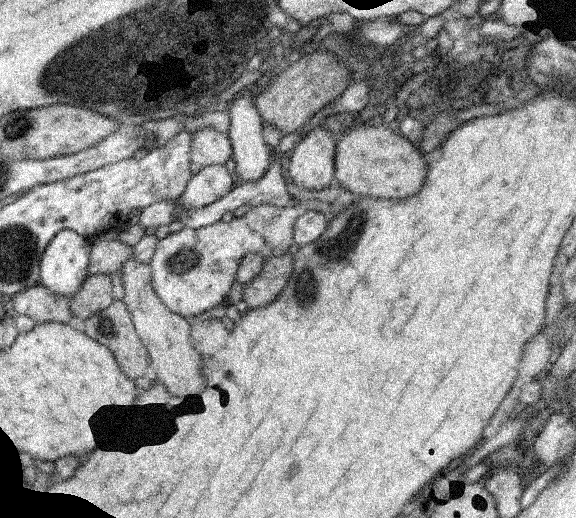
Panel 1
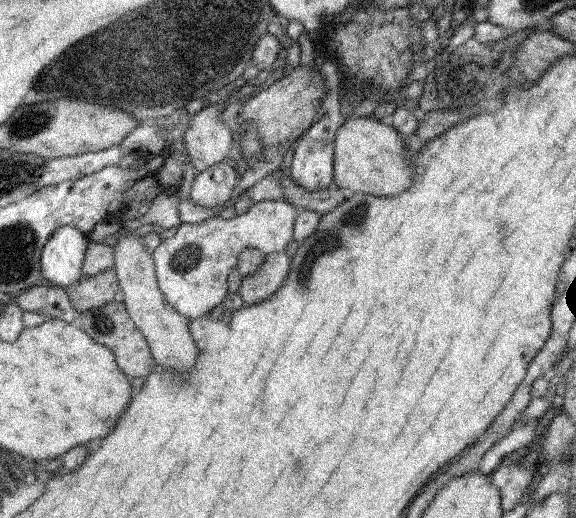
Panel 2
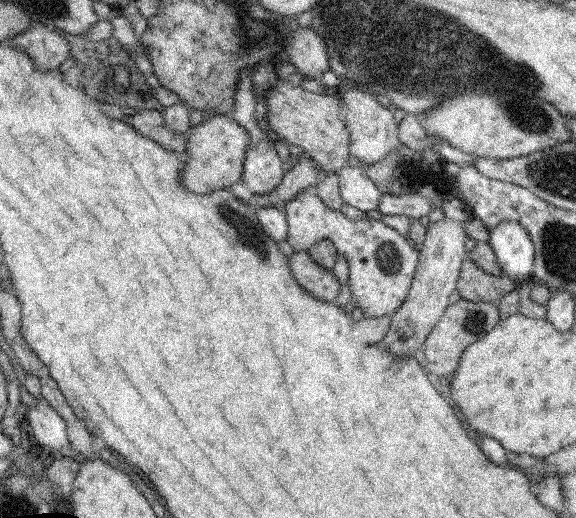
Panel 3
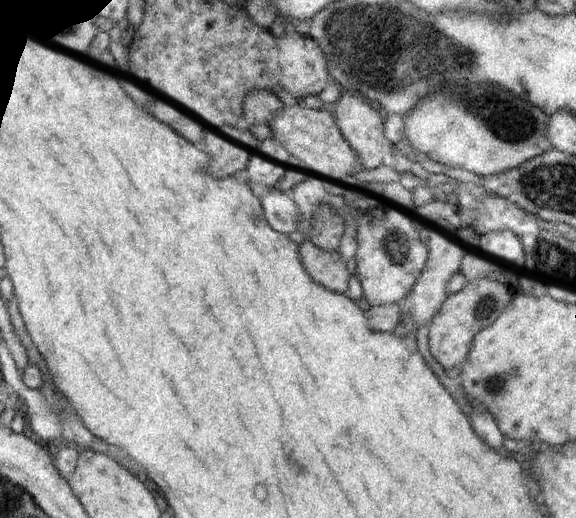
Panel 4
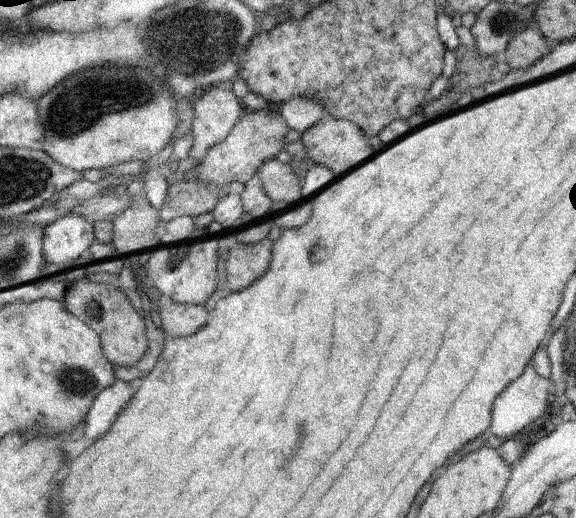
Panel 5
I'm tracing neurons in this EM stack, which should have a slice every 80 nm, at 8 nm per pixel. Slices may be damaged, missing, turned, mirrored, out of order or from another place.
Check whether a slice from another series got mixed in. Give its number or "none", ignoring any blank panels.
none

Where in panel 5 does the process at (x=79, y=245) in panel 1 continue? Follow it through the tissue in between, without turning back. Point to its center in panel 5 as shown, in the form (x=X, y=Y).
(x=65, y=240)

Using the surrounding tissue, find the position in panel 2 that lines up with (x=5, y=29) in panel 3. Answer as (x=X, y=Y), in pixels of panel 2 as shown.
(x=570, y=29)

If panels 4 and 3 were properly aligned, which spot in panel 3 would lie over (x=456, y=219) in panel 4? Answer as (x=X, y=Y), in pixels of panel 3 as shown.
(x=464, y=204)

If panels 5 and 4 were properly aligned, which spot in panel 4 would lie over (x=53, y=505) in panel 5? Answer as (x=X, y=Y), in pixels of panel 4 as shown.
(x=523, y=503)

